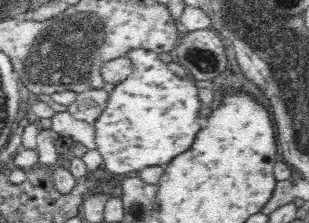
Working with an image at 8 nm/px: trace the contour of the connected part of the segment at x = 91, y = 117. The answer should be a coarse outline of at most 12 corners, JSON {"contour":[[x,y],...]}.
{"contour":[[102,88],[81,91],[67,106],[77,120],[93,125],[109,94]]}

